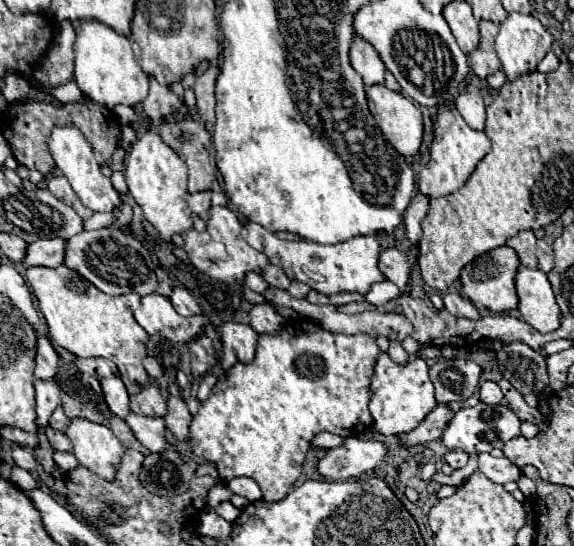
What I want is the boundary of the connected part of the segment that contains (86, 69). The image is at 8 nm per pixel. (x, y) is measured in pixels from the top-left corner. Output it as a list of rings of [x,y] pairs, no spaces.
[[[83,21],[77,31],[75,41],[75,81],[79,89],[101,103],[103,107],[113,109],[115,105],[137,105],[147,95],[147,75],[137,65],[133,49],[125,35],[119,35],[101,21]]]

